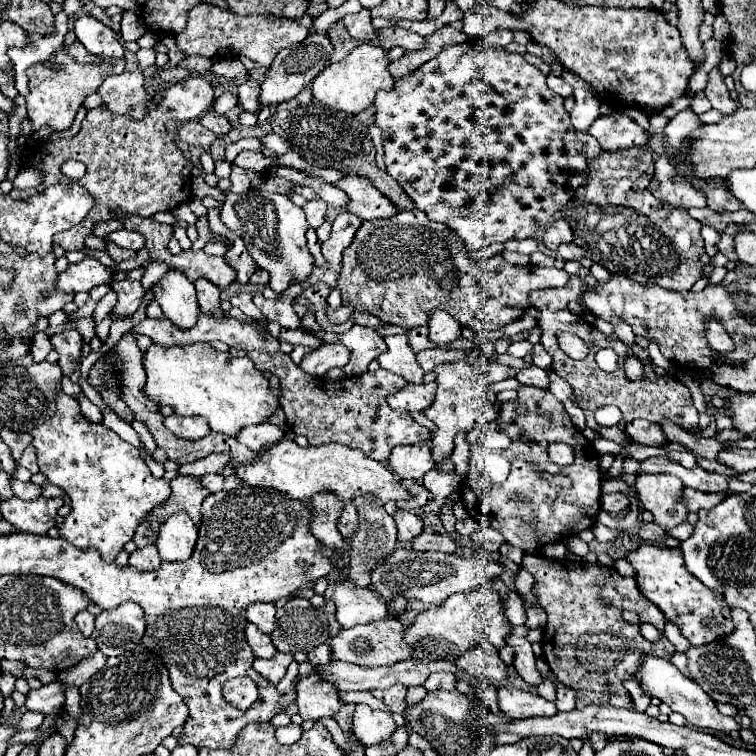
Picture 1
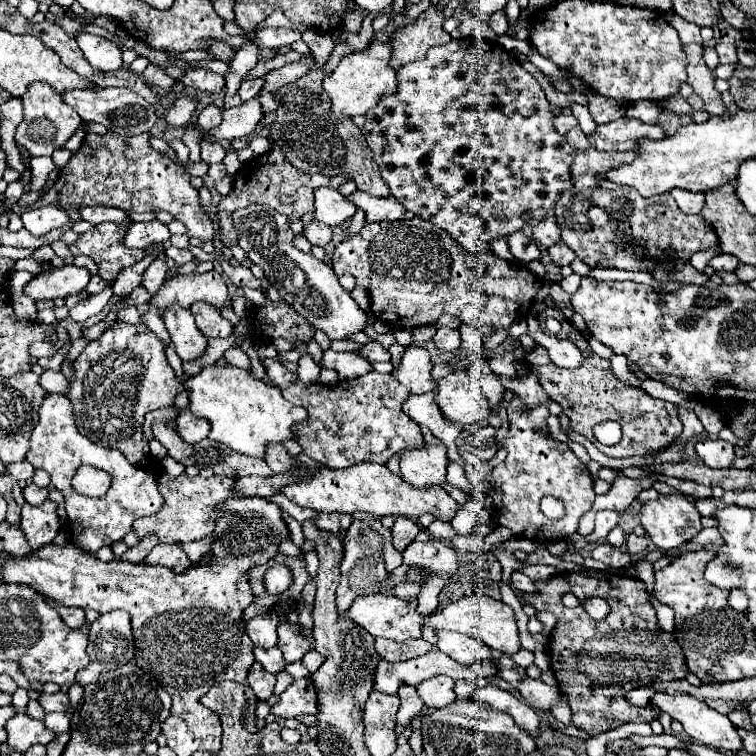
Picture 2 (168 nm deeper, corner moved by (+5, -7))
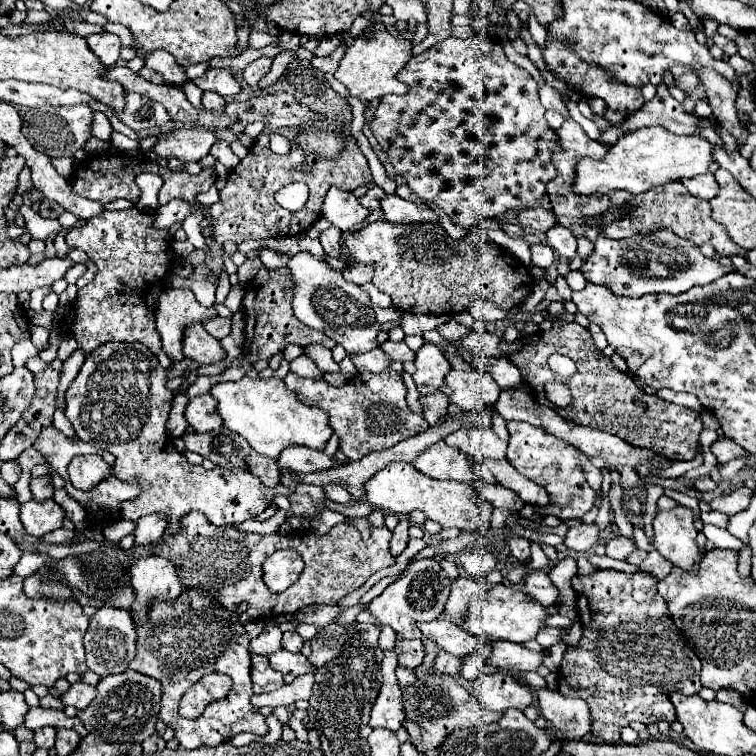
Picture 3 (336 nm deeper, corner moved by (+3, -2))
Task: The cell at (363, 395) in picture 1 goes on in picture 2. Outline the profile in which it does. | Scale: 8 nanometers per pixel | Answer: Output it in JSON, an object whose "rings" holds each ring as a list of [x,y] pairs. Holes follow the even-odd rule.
{"rings":[[[277,359],[263,361],[263,367],[271,381],[281,389],[283,397],[309,411],[309,421],[299,425],[299,435],[295,437],[305,455],[329,469],[345,469],[365,461],[387,463],[397,451],[423,443],[421,427],[401,409],[411,393],[407,393],[407,387],[395,381],[393,375],[369,371],[357,379],[339,381],[327,387],[321,383],[305,385],[297,373],[287,371]]]}

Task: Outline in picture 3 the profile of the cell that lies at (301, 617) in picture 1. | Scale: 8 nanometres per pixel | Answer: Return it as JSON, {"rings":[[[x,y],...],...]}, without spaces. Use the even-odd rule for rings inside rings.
{"rings":[[[283,632],[281,644],[289,652],[301,652],[301,648],[303,648],[303,640],[301,640],[301,636],[297,632]]]}

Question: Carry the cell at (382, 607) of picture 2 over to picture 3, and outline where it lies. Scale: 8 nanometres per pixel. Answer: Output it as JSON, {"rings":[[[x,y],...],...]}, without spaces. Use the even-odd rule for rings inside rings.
{"rings":[[[433,558],[413,560],[405,570],[403,578],[389,584],[381,596],[367,604],[367,610],[379,620],[379,624],[391,626],[403,638],[421,638],[423,634],[417,628],[417,622],[429,622],[441,616],[445,602],[449,598],[449,588],[451,580],[445,576],[439,562],[435,562]]]}

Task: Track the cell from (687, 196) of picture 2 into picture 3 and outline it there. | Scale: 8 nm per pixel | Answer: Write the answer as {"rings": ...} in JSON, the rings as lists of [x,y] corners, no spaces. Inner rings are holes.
{"rings":[[[711,172],[697,176],[697,178],[685,178],[683,184],[689,190],[689,194],[693,194],[695,198],[701,198],[701,200],[711,200],[717,194],[717,182]]]}

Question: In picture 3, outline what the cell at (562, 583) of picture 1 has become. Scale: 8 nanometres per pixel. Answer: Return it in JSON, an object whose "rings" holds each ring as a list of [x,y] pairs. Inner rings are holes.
{"rings":[[[595,570],[593,574],[587,574],[587,576],[573,576],[571,578],[571,586],[573,590],[577,592],[577,614],[579,614],[579,622],[583,624],[583,636],[579,640],[577,646],[569,646],[565,656],[563,656],[563,662],[561,662],[561,668],[557,672],[557,678],[559,678],[559,692],[565,694],[565,696],[577,696],[577,698],[583,698],[587,704],[589,704],[589,710],[591,710],[591,734],[603,742],[619,742],[621,738],[621,730],[631,724],[633,720],[637,722],[643,722],[643,724],[651,724],[651,722],[659,722],[659,720],[667,720],[667,722],[673,722],[675,720],[675,710],[673,710],[673,704],[669,702],[669,694],[671,692],[683,692],[687,696],[691,694],[697,694],[701,690],[701,682],[699,682],[699,670],[701,670],[701,662],[699,658],[695,656],[695,652],[691,650],[691,646],[685,642],[685,638],[679,634],[679,630],[675,628],[673,620],[669,618],[669,610],[665,606],[665,600],[659,596],[657,592],[657,580],[645,572],[635,572],[635,574],[625,574],[625,572],[617,572],[617,570]]]}

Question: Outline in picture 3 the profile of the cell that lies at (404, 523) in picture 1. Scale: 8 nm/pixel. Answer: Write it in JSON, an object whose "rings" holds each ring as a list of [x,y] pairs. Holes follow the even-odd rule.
{"rings":[[[401,518],[397,528],[393,530],[393,538],[391,538],[391,554],[393,556],[399,556],[405,550],[407,542],[409,542],[409,526],[411,526],[411,522],[407,518]]]}

